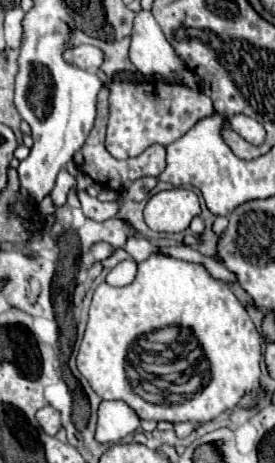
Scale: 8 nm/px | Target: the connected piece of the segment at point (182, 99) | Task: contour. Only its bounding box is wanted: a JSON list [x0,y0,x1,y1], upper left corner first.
[104,82,214,158]

